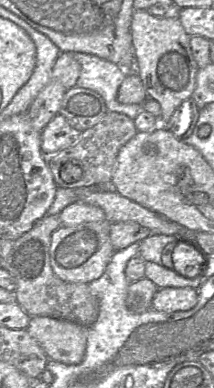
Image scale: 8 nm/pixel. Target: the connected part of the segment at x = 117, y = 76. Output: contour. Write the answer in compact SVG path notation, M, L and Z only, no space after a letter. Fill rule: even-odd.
M80 52L71 53L73 53L74 58L81 66L81 72L76 86L96 91L104 99L108 112L124 114L134 120L140 111L142 111L142 106L139 104L122 104L117 100L118 89L125 79L127 71L119 65L95 55Z

